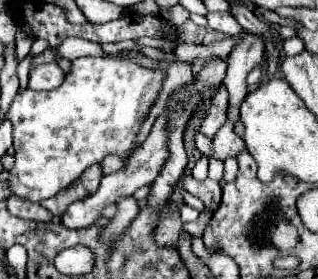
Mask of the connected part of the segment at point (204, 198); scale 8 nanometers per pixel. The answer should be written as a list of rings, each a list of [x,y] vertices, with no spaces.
[[[184,177],[184,189],[188,193],[192,193],[194,197],[198,197],[206,209],[216,211],[222,199],[222,189],[216,183],[210,183],[210,179],[206,181],[196,181],[194,177]]]

